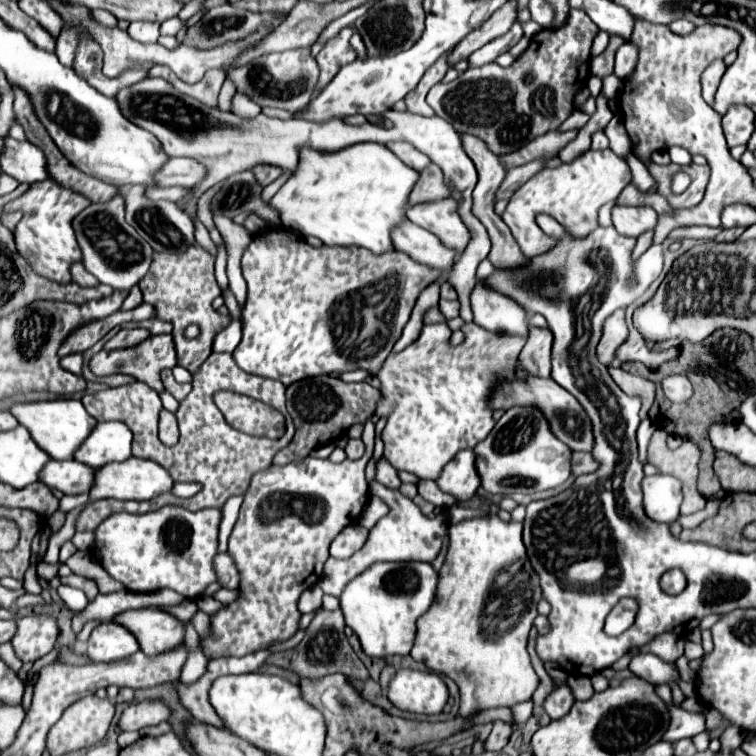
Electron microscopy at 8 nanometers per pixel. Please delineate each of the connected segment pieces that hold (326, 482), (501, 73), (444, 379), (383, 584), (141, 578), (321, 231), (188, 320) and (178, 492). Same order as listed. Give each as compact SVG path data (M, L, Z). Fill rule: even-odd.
M369 418L361 437L365 444L365 454L360 460L344 460L334 464L320 458L304 458L300 462L290 462L286 466L270 466L252 476L252 482L244 494L244 504L240 508L238 522L228 540L228 554L238 564L240 574L240 596L222 606L210 616L210 634L200 636L200 648L208 660L224 658L226 654L242 656L256 650L264 650L274 642L284 642L292 638L298 630L300 594L314 586L322 578L322 566L328 560L330 542L350 524L358 522L364 504L368 502L368 484L364 478L364 468L371 459L375 444L375 424Z
M572 8L568 12L568 20L562 26L540 30L538 34L534 34L530 40L530 46L524 50L520 58L514 60L512 66L502 68L494 62L480 68L470 66L456 80L448 84L444 82L436 84L428 92L428 104L434 108L434 112L440 118L448 120L460 134L466 132L482 138L494 154L500 156L500 154L520 150L536 136L546 134L548 130L556 130L572 114L574 110L572 98L580 88L586 86L590 76L590 48L598 32L600 32L598 26L590 20L590 16L586 16L584 10Z
M468 322L462 326L466 340L460 346L450 346L450 328L448 324L426 324L420 338L402 352L392 352L384 362L378 378L382 382L382 400L376 408L376 416L386 418L386 428L382 432L384 440L384 458L396 468L416 474L418 478L436 480L442 472L444 464L458 454L458 450L474 448L480 440L484 440L490 430L494 428L492 410L488 406L490 388L496 384L498 378L512 374L514 360L518 358L522 344L526 338L506 336L506 334L490 334L482 330L478 324Z
M378 562L356 576L340 596L346 624L360 638L368 656L408 656L416 636L416 620L432 606L438 572L426 562Z
M164 506L148 514L112 514L96 528L94 554L104 570L130 592L170 588L186 598L196 598L210 582L216 582L212 558L218 548L220 520L218 508L190 512L180 506Z
M354 144L346 150L336 150L334 154L302 148L298 156L298 168L268 202L268 206L280 214L282 224L296 234L316 236L326 246L362 246L380 254L380 236L390 236L392 228L404 220L408 194L418 180L418 172L406 168L382 144Z
M194 244L184 254L170 254L170 252L154 252L154 262L148 274L138 284L144 302L152 304L158 312L158 318L172 322L174 326L174 342L176 342L176 356L178 366L186 368L190 374L198 372L202 362L212 354L212 342L220 330L230 324L230 316L222 316L212 308L212 300L220 296L220 288L214 278L214 258L200 246ZM196 324L200 334L196 338L186 338L184 330Z
M174 482L172 494L178 496L178 498L190 498L190 496L198 494L198 484L194 484L194 482Z

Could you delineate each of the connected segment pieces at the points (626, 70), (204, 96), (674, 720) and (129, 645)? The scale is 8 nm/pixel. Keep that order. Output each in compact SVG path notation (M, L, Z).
M626 42L618 48L616 52L616 66L614 66L614 74L624 82L632 70L634 64L638 62L638 49L635 45Z
M154 66L150 70L150 76L162 76L168 82L172 82L180 92L184 92L188 96L194 96L196 100L204 102L206 106L218 108L218 94L220 94L220 88L222 88L222 82L224 82L224 72L222 70L208 70L204 74L204 78L200 82L196 82L194 86L182 82L168 66Z
M668 706L670 712L670 724L662 734L662 740L676 742L682 738L692 738L698 732L704 732L704 712L688 712L684 708Z
M102 622L88 638L86 654L92 662L114 662L140 650L136 638L120 624Z

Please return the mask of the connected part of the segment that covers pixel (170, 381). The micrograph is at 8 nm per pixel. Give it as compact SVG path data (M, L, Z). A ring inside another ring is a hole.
M164 370L162 372L162 382L164 382L164 388L180 402L182 398L186 398L186 394L192 390L192 386L190 384L178 384L176 380L174 380L174 376L172 376L172 370Z

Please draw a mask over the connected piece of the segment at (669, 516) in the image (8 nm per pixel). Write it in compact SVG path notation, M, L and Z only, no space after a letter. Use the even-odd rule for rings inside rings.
M654 474L642 480L644 510L646 516L662 524L672 524L678 518L678 508L682 504L680 482L674 476Z

